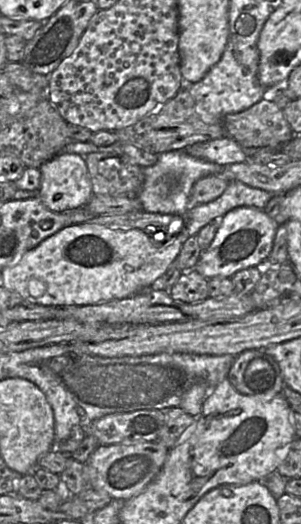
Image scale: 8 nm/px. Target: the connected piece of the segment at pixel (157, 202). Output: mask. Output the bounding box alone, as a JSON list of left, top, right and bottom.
[136,150,224,214]

